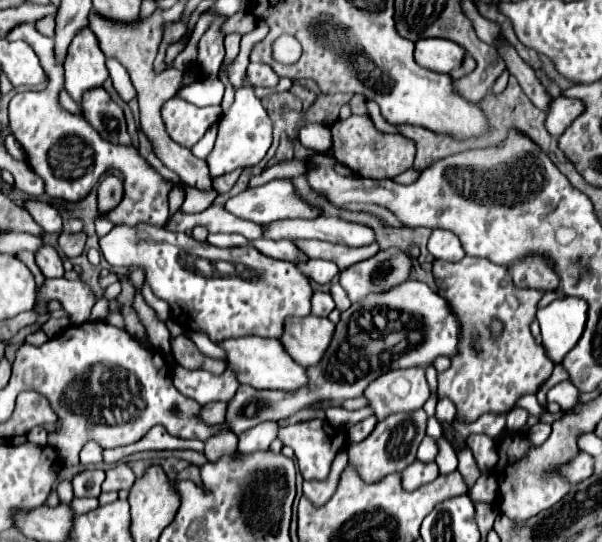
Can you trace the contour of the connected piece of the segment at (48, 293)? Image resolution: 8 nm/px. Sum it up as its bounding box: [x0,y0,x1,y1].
[36,279,96,323]

